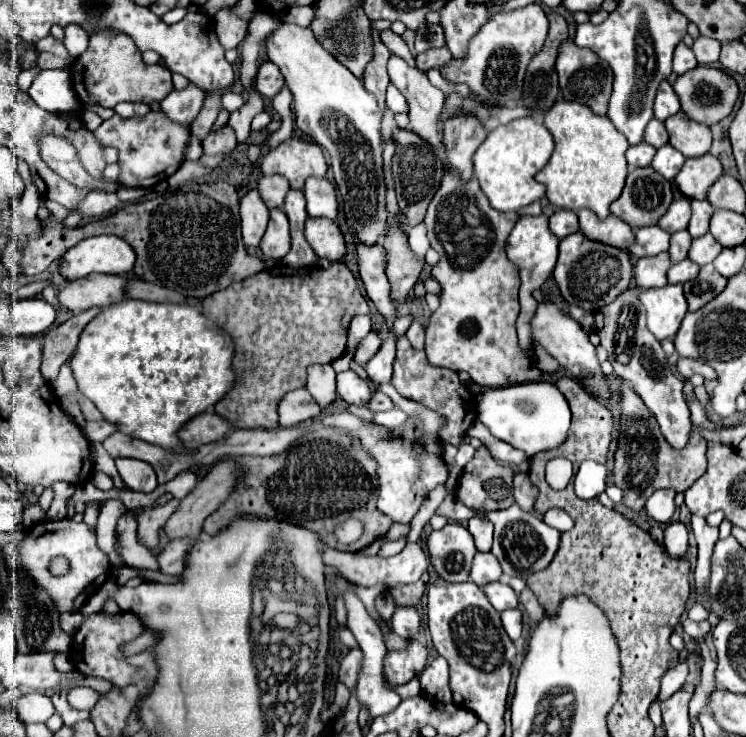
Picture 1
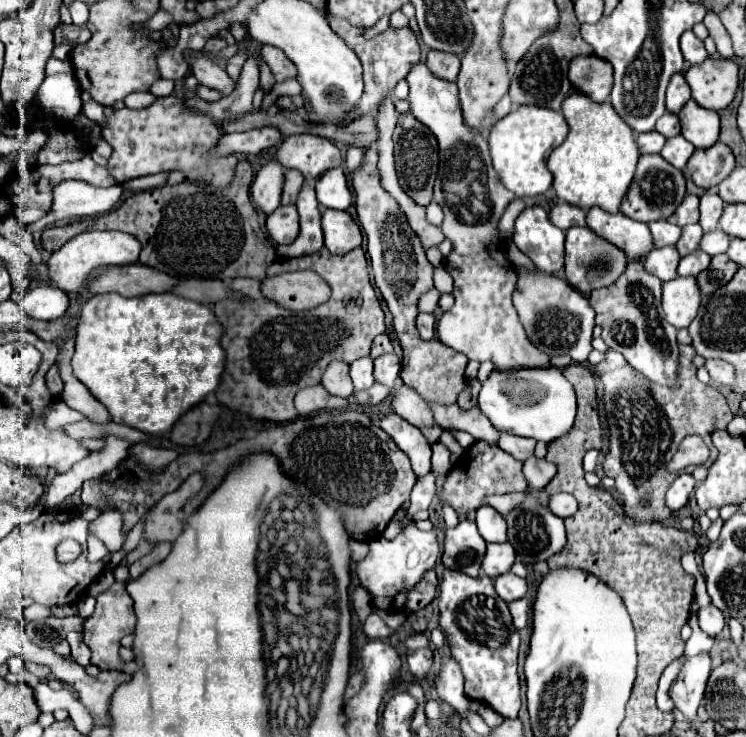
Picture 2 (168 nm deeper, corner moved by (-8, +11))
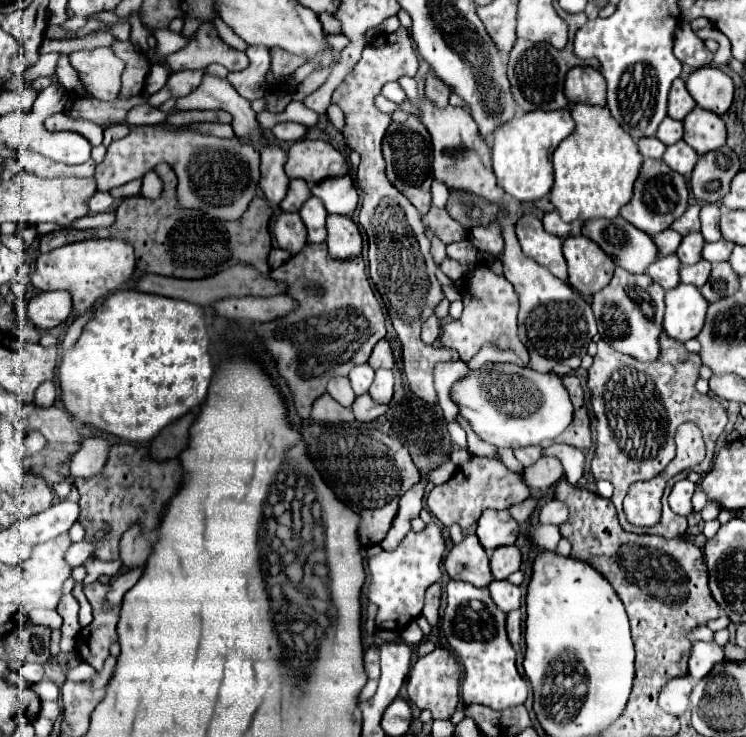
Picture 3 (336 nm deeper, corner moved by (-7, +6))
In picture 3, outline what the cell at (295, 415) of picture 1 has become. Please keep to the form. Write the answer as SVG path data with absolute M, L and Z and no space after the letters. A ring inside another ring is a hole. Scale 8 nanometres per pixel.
M327 393L323 397L319 397L319 401L315 401L313 411L311 411L311 419L315 421L323 421L323 423L343 423L343 421L355 421L351 409L339 405L333 397L329 397Z

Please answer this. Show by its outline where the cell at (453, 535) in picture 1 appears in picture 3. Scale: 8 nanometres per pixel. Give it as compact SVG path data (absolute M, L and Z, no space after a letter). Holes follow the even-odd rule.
M469 533L459 545L455 545L449 551L445 559L445 569L451 579L465 581L481 589L493 581L489 569L489 557L475 533Z

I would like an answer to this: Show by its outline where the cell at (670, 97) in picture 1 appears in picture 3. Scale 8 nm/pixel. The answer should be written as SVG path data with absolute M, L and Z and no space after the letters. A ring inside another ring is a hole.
M675 79L669 91L669 117L683 121L685 115L695 107L693 97L685 89L685 83L681 79Z

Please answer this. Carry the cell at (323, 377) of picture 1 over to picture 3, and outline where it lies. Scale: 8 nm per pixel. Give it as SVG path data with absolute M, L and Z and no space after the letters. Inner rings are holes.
M347 377L331 379L329 385L327 385L327 393L329 393L335 401L339 401L341 405L345 405L345 407L353 405L353 401L355 401L355 393L353 393L351 383L349 383Z

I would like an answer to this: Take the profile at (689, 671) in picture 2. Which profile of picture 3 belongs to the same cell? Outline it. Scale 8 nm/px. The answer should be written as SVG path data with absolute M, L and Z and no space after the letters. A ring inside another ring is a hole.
M695 641L693 653L691 653L691 659L689 659L689 675L695 677L695 679L701 679L713 669L713 665L717 661L723 661L723 659L725 659L723 647L717 645L715 641L711 641L711 643Z

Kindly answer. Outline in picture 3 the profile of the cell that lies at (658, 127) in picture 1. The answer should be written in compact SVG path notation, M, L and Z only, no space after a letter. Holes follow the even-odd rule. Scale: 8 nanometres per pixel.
M665 117L663 125L659 125L659 129L657 129L657 139L665 145L677 143L679 139L683 139L683 123L675 121L671 117Z

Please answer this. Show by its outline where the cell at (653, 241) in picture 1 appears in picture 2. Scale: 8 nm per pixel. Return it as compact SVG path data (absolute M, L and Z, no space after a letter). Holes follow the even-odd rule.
M652 222L650 232L652 232L654 248L676 244L680 238L680 226L670 224L670 222Z

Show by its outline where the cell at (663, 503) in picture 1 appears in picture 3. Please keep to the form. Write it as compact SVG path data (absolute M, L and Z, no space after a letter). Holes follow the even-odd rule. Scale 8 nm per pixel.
M683 479L683 481L677 481L671 489L671 495L669 495L669 507L677 513L677 515L689 515L693 511L693 505L691 505L691 497L693 497L693 489L695 489L695 483L691 483L689 479Z

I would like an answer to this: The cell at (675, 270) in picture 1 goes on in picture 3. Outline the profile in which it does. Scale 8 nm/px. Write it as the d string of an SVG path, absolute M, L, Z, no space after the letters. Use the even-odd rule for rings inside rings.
M701 259L697 265L689 265L689 267L681 267L681 283L689 283L695 287L701 287L703 283L707 283L711 273L711 263Z

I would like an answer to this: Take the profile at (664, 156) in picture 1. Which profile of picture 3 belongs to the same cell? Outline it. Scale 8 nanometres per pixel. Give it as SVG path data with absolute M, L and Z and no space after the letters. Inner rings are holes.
M679 141L675 145L669 145L665 155L663 155L663 161L677 173L681 175L689 175L695 167L695 163L699 161L699 155L693 147L689 147L685 141Z

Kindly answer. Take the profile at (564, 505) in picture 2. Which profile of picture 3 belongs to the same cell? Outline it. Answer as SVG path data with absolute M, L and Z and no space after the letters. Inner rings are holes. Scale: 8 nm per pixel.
M557 499L545 503L545 505L541 507L541 511L539 511L539 521L541 521L541 523L561 525L561 523L567 521L567 517L569 517L567 505L565 505L563 501L557 501Z

